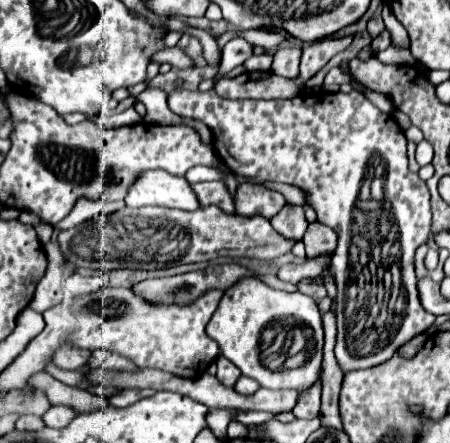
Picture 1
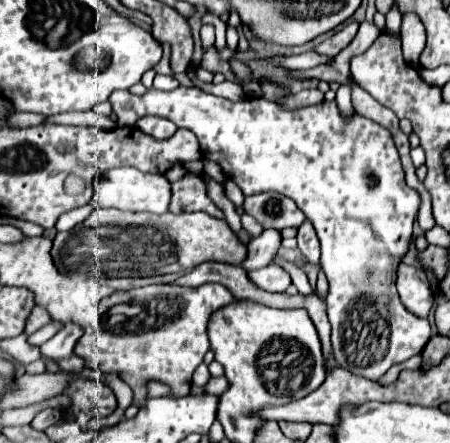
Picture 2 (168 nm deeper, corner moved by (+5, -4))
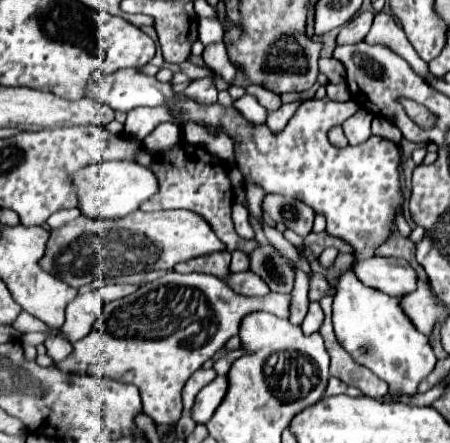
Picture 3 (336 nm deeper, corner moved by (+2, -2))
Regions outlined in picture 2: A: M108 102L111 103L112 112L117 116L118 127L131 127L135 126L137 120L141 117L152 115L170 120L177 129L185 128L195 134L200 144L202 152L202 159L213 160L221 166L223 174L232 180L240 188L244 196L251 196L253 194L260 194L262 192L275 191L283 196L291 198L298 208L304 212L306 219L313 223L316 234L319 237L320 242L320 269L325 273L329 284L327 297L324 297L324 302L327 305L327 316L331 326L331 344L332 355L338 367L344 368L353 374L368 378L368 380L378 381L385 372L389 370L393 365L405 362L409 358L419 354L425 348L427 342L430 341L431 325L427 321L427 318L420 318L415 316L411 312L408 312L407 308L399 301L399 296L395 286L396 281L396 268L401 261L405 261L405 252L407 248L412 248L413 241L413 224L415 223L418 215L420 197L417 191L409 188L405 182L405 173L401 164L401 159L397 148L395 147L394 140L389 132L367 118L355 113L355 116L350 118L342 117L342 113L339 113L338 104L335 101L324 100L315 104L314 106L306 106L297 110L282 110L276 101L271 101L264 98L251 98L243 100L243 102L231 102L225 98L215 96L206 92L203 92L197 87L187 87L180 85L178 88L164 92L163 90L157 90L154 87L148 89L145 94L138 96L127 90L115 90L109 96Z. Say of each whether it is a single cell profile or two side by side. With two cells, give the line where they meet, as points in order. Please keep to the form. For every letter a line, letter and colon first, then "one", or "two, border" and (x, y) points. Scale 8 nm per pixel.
A: one

